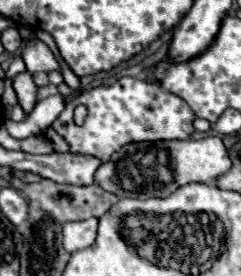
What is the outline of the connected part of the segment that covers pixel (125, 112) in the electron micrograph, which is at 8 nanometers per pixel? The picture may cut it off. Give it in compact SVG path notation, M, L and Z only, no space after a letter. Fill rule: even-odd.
M124 76L112 86L82 92L70 102L66 102L66 108L54 120L52 128L70 142L70 152L100 156L100 160L108 162L108 156L112 156L116 148L122 148L128 142L190 138L194 132L192 120L194 120L194 112L180 96L164 90L158 82L142 82L138 78ZM80 104L88 108L88 116L82 126L76 126L74 110Z

